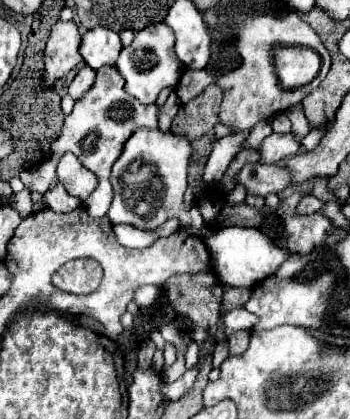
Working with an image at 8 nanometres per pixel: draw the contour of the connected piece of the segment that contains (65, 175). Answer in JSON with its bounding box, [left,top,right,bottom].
[58,153,96,201]

